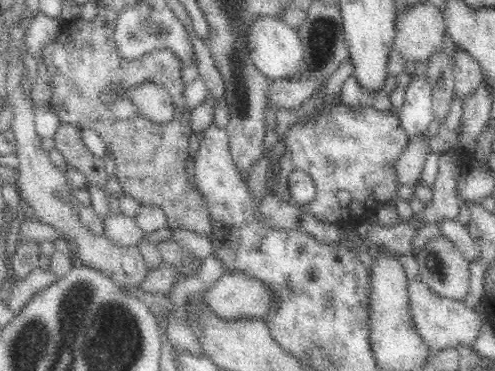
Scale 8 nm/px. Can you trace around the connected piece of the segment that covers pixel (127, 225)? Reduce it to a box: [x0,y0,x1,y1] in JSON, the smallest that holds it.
[102,213,144,247]

